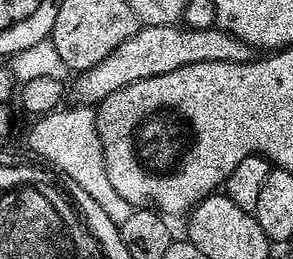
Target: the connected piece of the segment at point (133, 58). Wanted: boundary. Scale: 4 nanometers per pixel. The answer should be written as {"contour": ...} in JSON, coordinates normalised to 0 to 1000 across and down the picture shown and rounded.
{"contour":[[[498,97],[423,151],[423,166],[410,166],[410,181],[386,189],[365,220],[345,220],[314,263],[290,270],[276,286],[280,328],[300,355],[324,359],[324,378],[345,382],[437,320],[464,320],[519,290],[567,290],[601,259],[703,236],[850,236],[863,212],[850,174],[741,104],[648,112],[608,97]]]}

